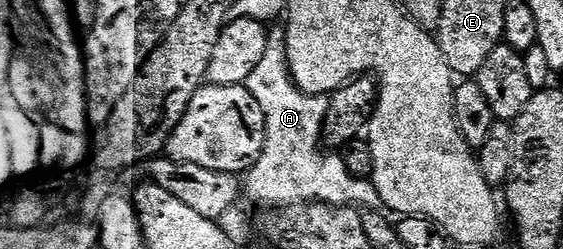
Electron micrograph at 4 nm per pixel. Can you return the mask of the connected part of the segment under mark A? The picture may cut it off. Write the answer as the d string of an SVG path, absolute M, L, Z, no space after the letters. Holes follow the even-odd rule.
M272 29L268 33L265 56L261 56L257 68L249 72L245 85L253 100L261 104L261 112L265 112L263 151L245 174L246 193L247 190L251 193L257 205L262 208L282 208L309 202L326 202L328 206L358 204L367 208L379 202L379 193L374 185L370 181L354 178L339 156L335 156L331 162L331 190L315 190L319 186L319 173L323 170L323 154L319 146L323 137L323 121L327 115L327 98L321 94L306 94L291 78L287 39L282 29ZM303 181L307 181L311 190L303 190Z

